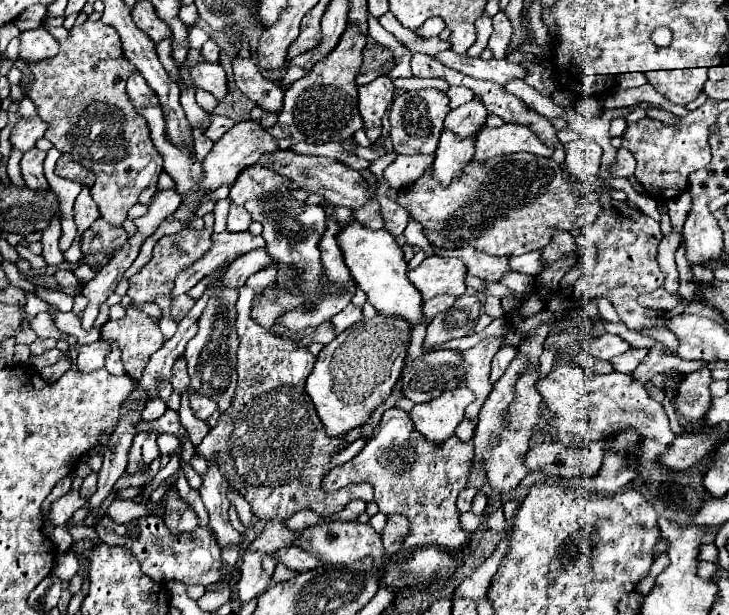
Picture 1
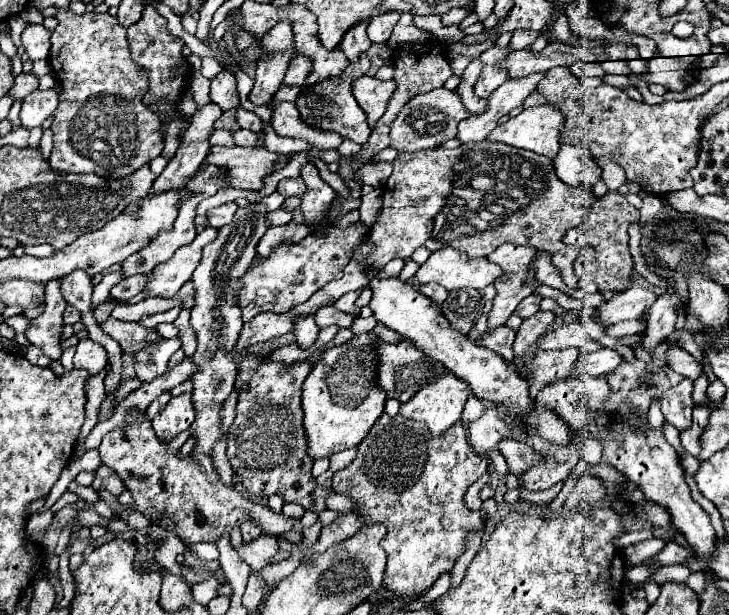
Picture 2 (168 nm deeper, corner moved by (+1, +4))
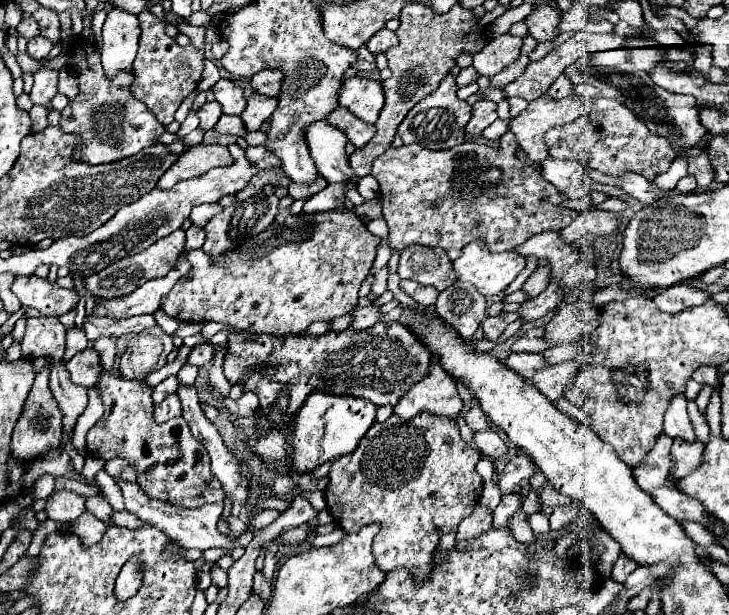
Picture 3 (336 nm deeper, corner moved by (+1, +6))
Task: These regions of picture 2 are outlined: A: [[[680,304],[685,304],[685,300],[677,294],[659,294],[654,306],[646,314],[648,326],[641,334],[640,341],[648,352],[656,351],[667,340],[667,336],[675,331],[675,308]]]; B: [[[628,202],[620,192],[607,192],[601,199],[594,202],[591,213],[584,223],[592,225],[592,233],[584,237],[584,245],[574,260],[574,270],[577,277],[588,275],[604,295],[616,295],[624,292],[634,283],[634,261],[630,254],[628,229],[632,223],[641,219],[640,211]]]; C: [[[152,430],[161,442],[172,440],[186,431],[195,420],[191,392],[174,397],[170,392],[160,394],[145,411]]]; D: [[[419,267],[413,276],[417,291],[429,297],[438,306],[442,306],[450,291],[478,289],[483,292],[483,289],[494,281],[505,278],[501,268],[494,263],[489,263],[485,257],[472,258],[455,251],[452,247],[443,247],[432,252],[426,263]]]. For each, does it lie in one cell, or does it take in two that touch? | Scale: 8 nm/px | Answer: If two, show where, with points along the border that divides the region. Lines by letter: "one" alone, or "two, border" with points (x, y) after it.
A: one
B: one
C: two, border (173, 396), (163, 409), (151, 422)
D: two, border (416, 286), (435, 282), (449, 291)

